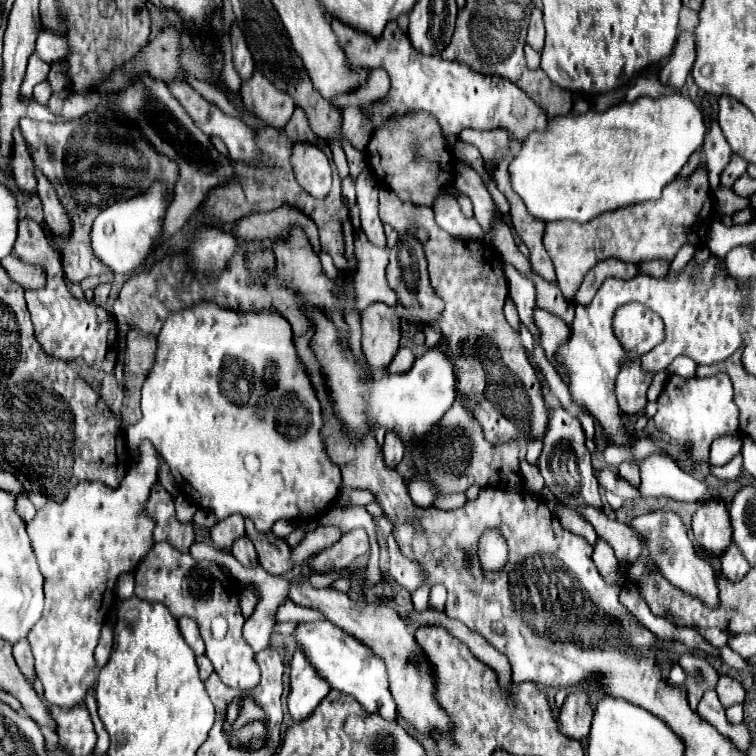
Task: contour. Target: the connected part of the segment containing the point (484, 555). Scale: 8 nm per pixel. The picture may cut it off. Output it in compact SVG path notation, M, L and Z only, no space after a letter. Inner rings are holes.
M488 528L478 538L478 560L482 570L500 572L508 562L506 538L496 528Z

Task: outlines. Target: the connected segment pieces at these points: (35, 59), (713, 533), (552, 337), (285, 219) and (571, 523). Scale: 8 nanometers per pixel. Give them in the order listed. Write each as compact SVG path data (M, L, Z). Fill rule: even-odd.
M32 54L30 60L28 60L28 70L26 70L24 82L22 82L22 86L20 86L20 96L22 96L24 100L32 98L32 88L34 88L38 82L46 80L46 78L48 78L48 72L50 72L50 64L42 62L38 54Z
M720 502L702 504L692 518L692 532L694 540L708 556L722 556L732 544L728 508L720 506Z
M540 306L534 308L534 322L536 322L538 330L540 330L542 348L546 350L550 362L554 362L554 350L556 350L556 348L568 338L568 334L570 334L570 332L568 332L568 326L566 326L566 322L564 322L560 316L556 316L556 314L540 308Z
M282 206L270 212L250 214L248 218L242 218L232 230L236 232L238 238L244 238L244 240L260 238L262 242L278 242L278 240L286 240L290 236L290 230L294 228L300 228L308 236L314 252L320 254L318 230L314 222L296 208Z
M558 510L556 512L558 514L558 518L560 518L560 522L562 522L562 526L564 528L568 528L570 532L574 532L574 534L580 534L580 536L584 536L584 538L588 538L588 542L596 542L596 530L594 530L594 526L592 524L588 524L588 520L584 518L584 516L580 516L580 514L574 514L574 510Z

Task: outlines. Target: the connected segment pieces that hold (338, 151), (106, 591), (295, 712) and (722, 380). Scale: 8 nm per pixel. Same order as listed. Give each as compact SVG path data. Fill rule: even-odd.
M330 140L328 146L332 148L332 156L334 156L334 164L338 168L338 174L340 174L340 180L346 180L350 176L350 170L348 170L348 160L346 160L346 154L340 146L340 140Z
M144 440L140 444L140 462L136 462L126 470L126 476L116 490L110 490L102 482L90 482L90 480L78 482L62 504L50 500L44 508L36 512L34 520L28 524L28 536L40 572L44 576L44 594L46 594L46 606L42 618L30 630L28 642L32 646L32 654L36 660L36 676L44 684L44 696L50 704L72 708L84 700L86 692L96 682L96 676L92 672L94 648L100 640L100 630L104 626L104 620L108 618L110 606L114 606L116 578L126 570L134 570L136 562L140 562L140 558L154 544L152 540L154 522L146 514L144 502L148 498L152 484L156 482L158 466L160 466L160 454L156 452L150 440Z
M300 650L294 652L290 662L290 692L288 692L288 710L294 722L306 720L312 710L320 704L320 700L328 694L330 686L316 678L316 672L308 662L304 662L304 654Z
M726 374L710 378L680 378L670 376L666 388L658 396L658 412L654 414L656 428L676 440L692 462L704 462L710 456L710 446L716 438L738 434L738 406L732 398L732 382Z

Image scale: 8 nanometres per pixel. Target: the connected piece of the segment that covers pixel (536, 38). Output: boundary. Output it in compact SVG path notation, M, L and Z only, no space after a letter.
M534 8L532 16L530 16L526 42L528 42L536 52L540 52L542 46L544 46L544 22L542 22L542 10L540 10L540 8Z

